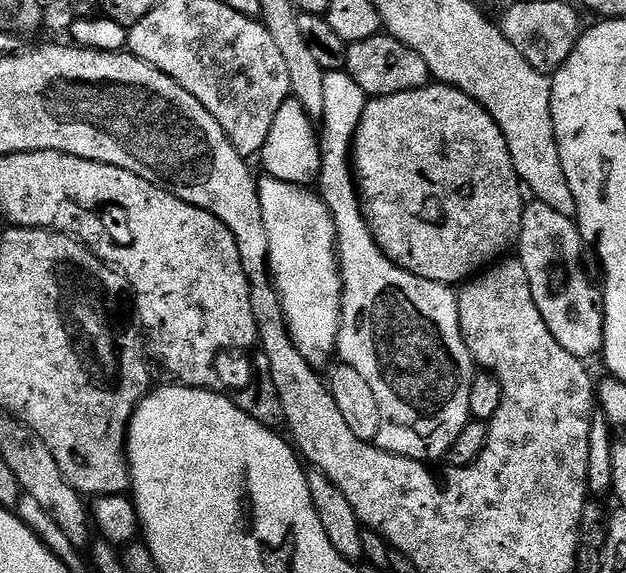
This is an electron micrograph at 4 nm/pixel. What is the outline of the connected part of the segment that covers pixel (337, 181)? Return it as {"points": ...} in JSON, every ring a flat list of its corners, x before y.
{"points":[[331,70,326,73,325,79,323,80,323,94,325,98,325,115,321,119,321,129,319,132,321,140,319,193,321,199,327,204,331,216,335,220,335,228,337,229,337,261,341,267,341,331,337,337,336,353,339,355,339,358,341,354,340,361,344,363,344,365,355,368,355,372,359,372,363,376,363,380,367,380,371,384,371,388,375,392,375,400,379,400,381,427,379,428,379,436,375,439,376,445,380,446,382,450,386,450,392,454,398,454,404,458,414,458,417,462,433,464,436,458,444,459,446,455,448,455,450,448,455,444,455,440,459,440,463,428,471,421,471,390,475,377,475,363,465,343,465,333,461,330,461,324,459,322,459,304,457,303,458,291,454,289,452,285,443,282,423,280,419,276,407,272,403,267,393,263,379,248,379,244,373,239,373,233,369,227,369,218,367,217,366,211,363,209,363,203,357,192,355,171,351,161,353,137,357,135,357,129,361,124,361,117,365,112,367,96,363,92,363,88,359,88,359,84,355,84,353,77,345,70]]}

